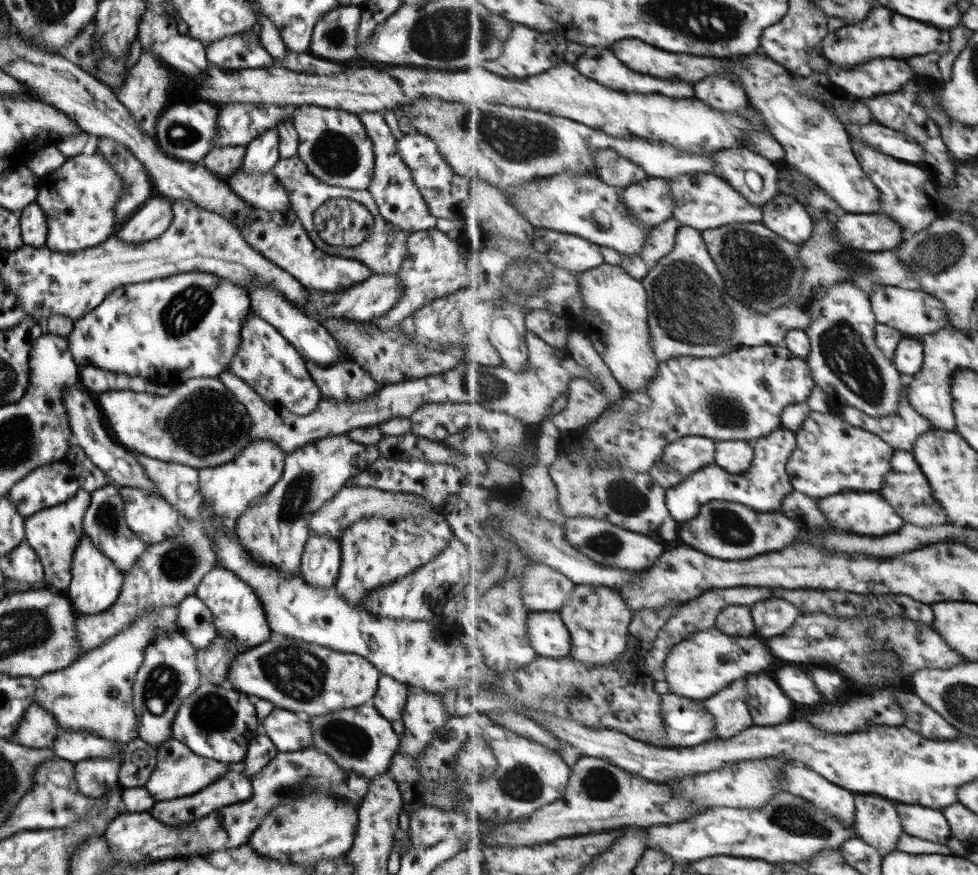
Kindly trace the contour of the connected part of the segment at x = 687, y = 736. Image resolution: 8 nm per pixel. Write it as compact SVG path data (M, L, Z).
M662 694L662 717L668 749L681 749L701 745L715 738L714 716L705 708L703 700L695 700L678 694Z

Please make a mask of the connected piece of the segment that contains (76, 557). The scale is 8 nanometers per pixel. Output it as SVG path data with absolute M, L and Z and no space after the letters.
M81 536L73 549L70 562L70 584L66 588L67 599L77 614L96 615L107 610L119 594L122 572L107 558L87 536Z

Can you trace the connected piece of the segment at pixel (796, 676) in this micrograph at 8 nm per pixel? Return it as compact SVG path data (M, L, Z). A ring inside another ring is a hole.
M787 666L777 672L777 684L785 691L785 694L795 702L801 704L819 704L821 702L821 691L811 675L801 672L799 668Z

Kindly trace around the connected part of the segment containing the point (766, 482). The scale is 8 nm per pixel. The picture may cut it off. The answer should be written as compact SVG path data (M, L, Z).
M781 427L754 442L755 456L748 471L733 474L716 462L688 476L679 486L666 489L669 512L678 521L699 516L700 508L713 501L729 501L750 506L754 511L780 511L783 501L794 491L787 465L797 448L796 431Z

